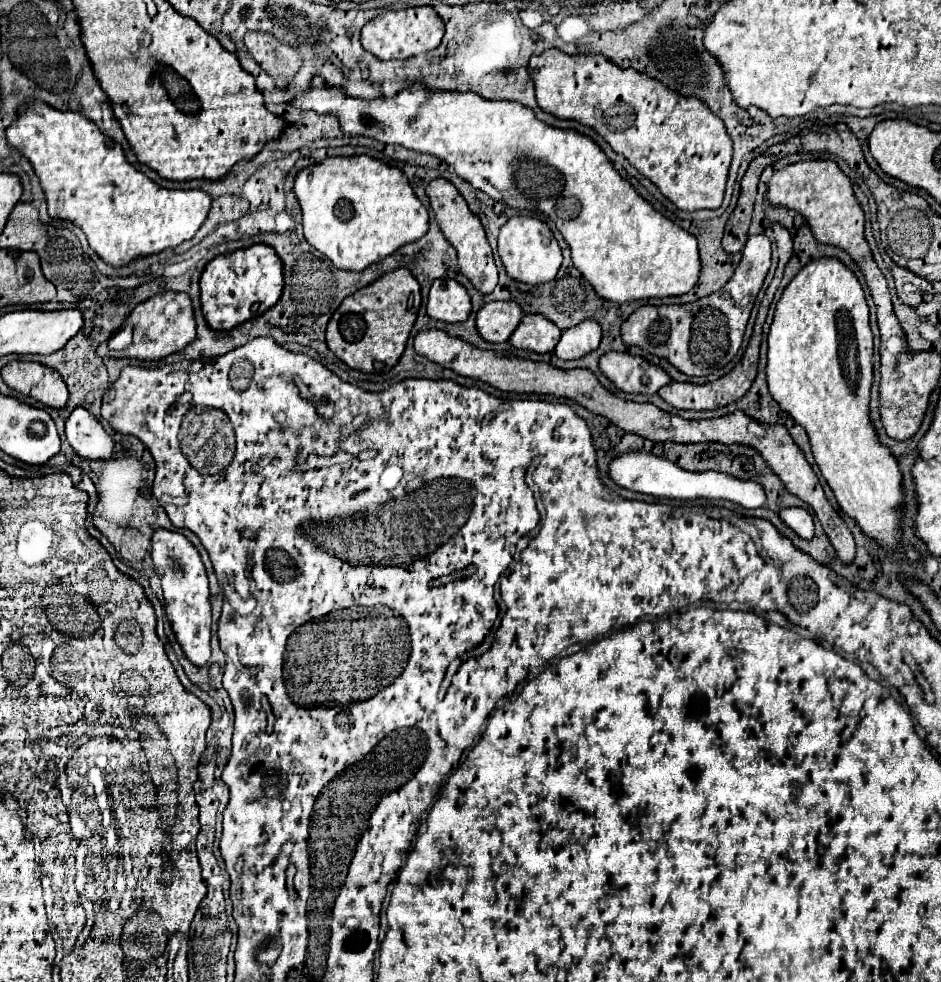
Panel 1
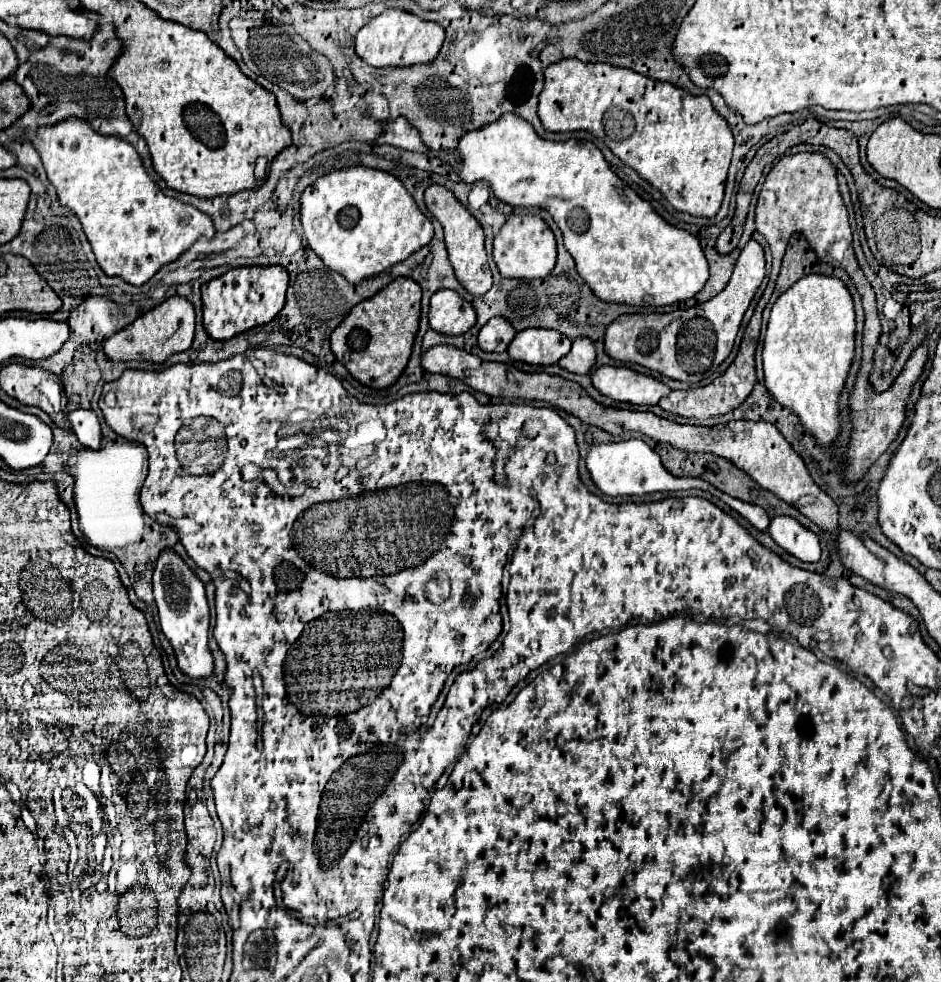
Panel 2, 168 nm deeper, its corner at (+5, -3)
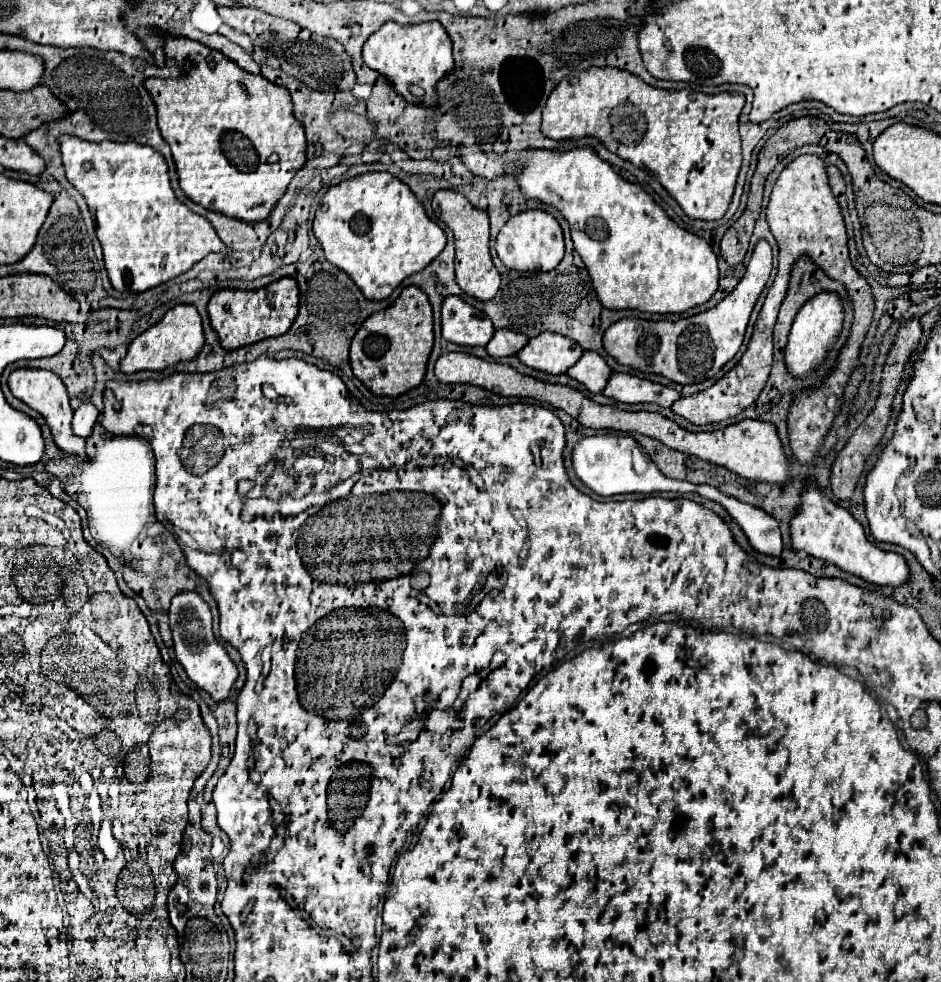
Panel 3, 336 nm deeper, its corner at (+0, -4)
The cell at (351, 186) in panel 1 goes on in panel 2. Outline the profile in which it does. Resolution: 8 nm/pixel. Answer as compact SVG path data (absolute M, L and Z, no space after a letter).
M345 167L319 177L301 193L301 225L321 261L351 283L373 277L407 259L433 237L431 221L419 211L405 185L387 171Z

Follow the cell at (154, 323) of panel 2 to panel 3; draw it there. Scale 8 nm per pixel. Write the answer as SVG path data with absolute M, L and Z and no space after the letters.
M180 304L172 310L166 312L166 316L152 326L150 330L146 330L144 334L140 334L128 348L126 358L120 362L120 370L126 374L138 372L138 370L150 370L150 372L162 372L178 362L188 362L194 360L204 348L204 332L202 332L202 320L200 314L194 306L188 304Z

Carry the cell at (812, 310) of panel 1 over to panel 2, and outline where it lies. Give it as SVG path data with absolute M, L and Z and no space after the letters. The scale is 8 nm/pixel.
M811 273L799 279L795 287L791 285L785 293L779 295L779 299L773 303L763 343L765 387L779 405L791 409L799 417L803 429L823 449L831 449L837 437L841 435L839 397L845 389L853 357L855 357L855 309L853 297L841 279Z

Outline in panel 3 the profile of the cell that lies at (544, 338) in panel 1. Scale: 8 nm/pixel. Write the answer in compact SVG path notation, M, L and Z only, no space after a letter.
M542 332L540 336L532 338L528 346L522 348L516 356L520 358L522 364L546 372L546 374L564 374L570 366L574 366L580 356L582 356L580 344L574 340L568 340L562 334L552 334L552 332Z

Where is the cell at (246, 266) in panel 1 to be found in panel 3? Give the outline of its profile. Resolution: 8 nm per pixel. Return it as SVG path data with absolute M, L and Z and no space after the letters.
M282 278L260 290L220 290L208 302L208 314L212 328L216 330L222 348L236 350L248 344L256 344L266 338L282 336L290 330L298 316L300 290L294 278Z

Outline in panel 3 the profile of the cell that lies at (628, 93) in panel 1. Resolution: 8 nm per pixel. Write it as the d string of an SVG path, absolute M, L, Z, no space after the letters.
M588 68L584 72L578 74L578 78L570 80L570 78L564 78L556 88L554 92L550 94L546 106L544 106L544 112L542 112L542 134L546 138L552 138L552 140L578 140L578 138L584 138L584 136L594 136L598 138L610 152L618 154L620 158L632 162L634 166L650 172L666 190L668 194L680 204L680 208L684 210L686 216L690 218L700 218L700 220L720 220L730 202L732 202L732 194L734 194L734 186L736 186L736 178L738 178L738 172L740 172L740 166L742 166L742 150L740 150L740 134L738 134L738 118L740 118L740 112L742 112L742 106L744 106L744 94L732 94L732 92L720 92L720 94L704 94L704 92L696 92L696 90L660 90L660 88L652 88L650 84L646 84L644 80L640 80L638 76L630 74L630 72L624 72L624 70L616 70L616 68Z

